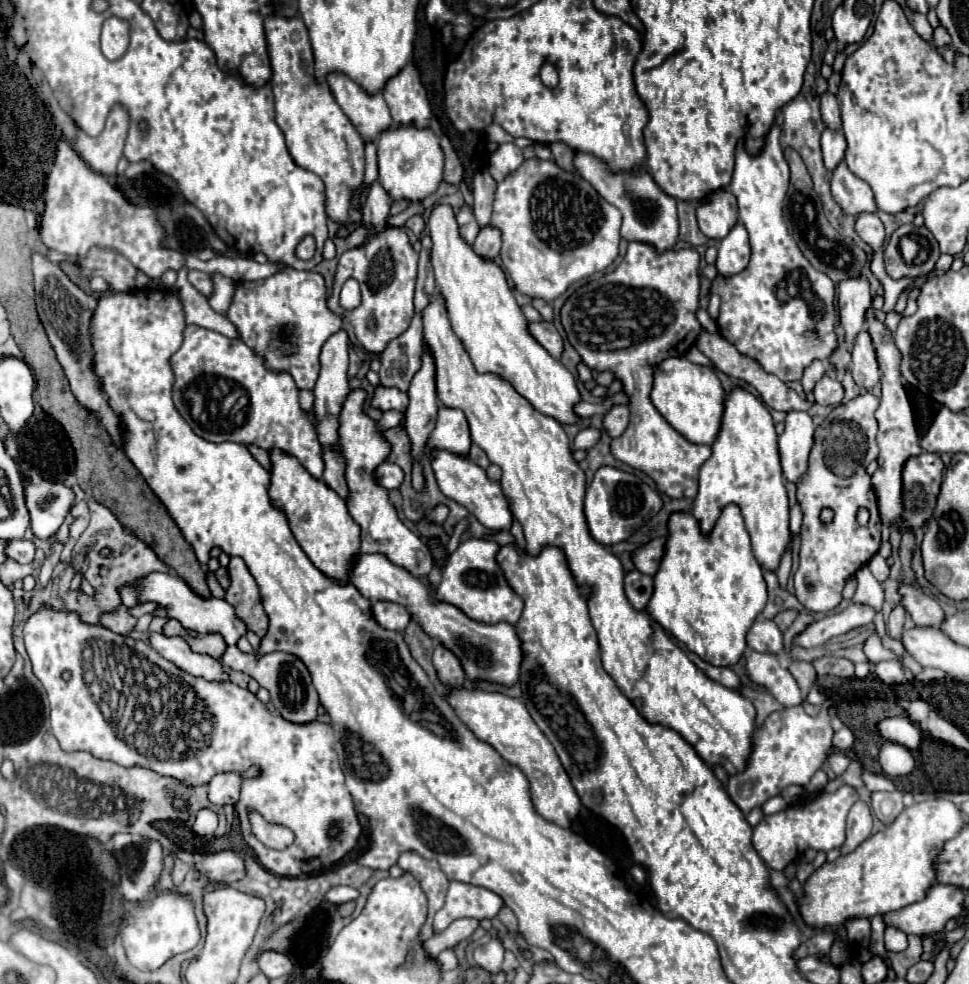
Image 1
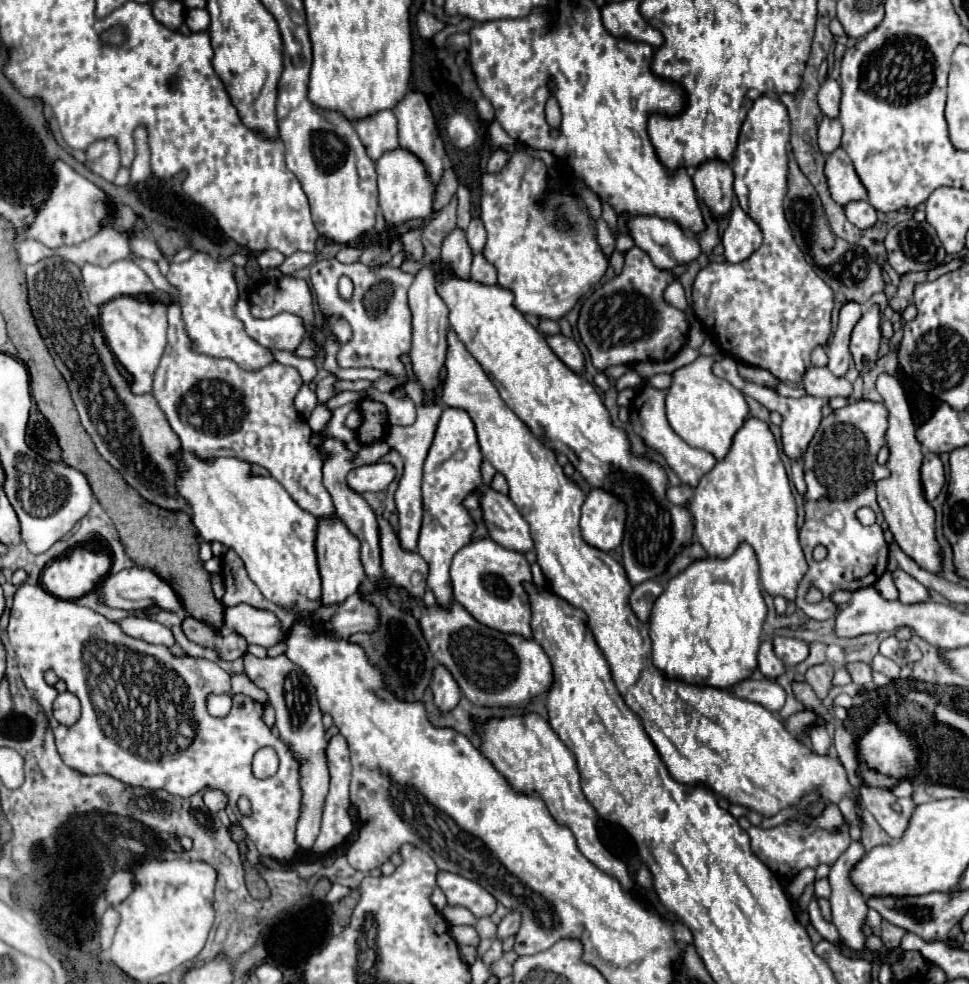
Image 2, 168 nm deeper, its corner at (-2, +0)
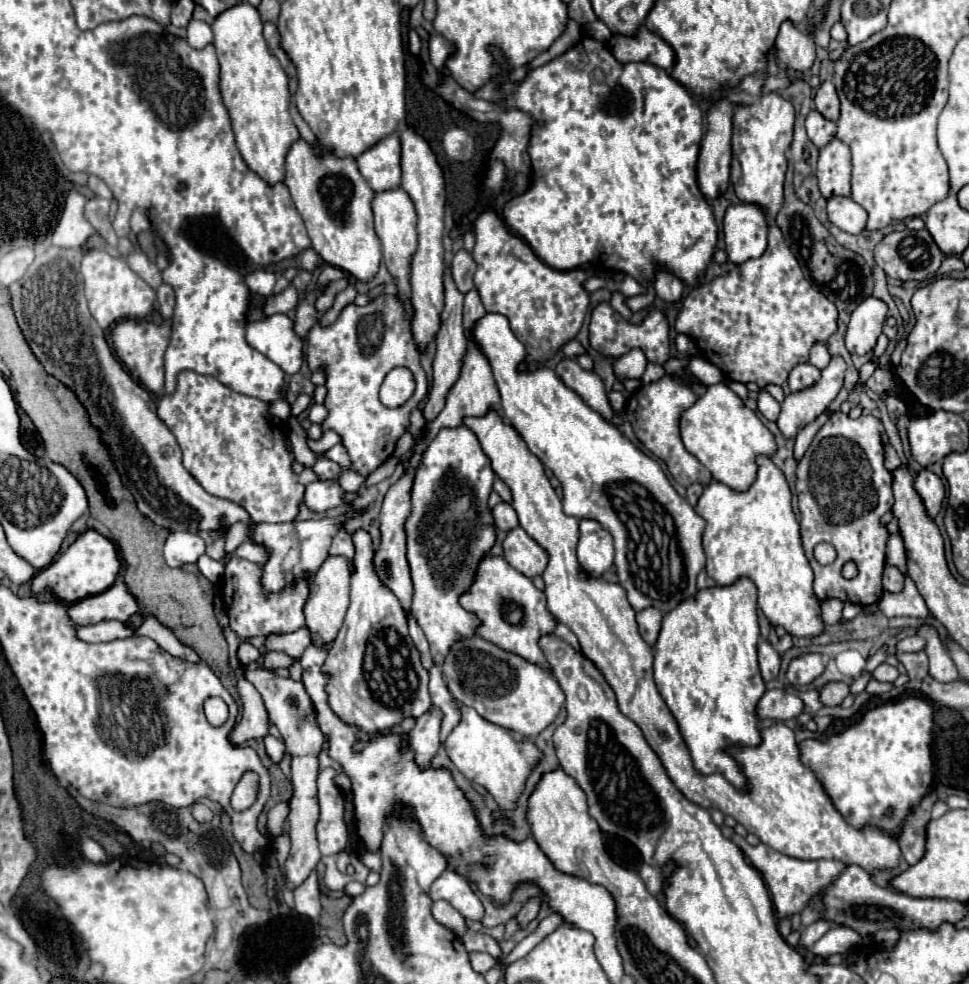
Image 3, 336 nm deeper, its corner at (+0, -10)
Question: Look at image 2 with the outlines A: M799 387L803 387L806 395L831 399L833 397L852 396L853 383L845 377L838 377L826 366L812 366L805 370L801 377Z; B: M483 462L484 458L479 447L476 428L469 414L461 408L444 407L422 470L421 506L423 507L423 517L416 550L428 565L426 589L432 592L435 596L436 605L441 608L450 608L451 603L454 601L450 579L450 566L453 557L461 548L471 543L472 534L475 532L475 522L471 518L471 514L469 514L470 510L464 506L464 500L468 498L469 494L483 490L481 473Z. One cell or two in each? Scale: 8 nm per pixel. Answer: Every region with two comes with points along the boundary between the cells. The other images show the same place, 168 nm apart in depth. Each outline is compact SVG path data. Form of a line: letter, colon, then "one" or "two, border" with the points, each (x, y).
A: one
B: one

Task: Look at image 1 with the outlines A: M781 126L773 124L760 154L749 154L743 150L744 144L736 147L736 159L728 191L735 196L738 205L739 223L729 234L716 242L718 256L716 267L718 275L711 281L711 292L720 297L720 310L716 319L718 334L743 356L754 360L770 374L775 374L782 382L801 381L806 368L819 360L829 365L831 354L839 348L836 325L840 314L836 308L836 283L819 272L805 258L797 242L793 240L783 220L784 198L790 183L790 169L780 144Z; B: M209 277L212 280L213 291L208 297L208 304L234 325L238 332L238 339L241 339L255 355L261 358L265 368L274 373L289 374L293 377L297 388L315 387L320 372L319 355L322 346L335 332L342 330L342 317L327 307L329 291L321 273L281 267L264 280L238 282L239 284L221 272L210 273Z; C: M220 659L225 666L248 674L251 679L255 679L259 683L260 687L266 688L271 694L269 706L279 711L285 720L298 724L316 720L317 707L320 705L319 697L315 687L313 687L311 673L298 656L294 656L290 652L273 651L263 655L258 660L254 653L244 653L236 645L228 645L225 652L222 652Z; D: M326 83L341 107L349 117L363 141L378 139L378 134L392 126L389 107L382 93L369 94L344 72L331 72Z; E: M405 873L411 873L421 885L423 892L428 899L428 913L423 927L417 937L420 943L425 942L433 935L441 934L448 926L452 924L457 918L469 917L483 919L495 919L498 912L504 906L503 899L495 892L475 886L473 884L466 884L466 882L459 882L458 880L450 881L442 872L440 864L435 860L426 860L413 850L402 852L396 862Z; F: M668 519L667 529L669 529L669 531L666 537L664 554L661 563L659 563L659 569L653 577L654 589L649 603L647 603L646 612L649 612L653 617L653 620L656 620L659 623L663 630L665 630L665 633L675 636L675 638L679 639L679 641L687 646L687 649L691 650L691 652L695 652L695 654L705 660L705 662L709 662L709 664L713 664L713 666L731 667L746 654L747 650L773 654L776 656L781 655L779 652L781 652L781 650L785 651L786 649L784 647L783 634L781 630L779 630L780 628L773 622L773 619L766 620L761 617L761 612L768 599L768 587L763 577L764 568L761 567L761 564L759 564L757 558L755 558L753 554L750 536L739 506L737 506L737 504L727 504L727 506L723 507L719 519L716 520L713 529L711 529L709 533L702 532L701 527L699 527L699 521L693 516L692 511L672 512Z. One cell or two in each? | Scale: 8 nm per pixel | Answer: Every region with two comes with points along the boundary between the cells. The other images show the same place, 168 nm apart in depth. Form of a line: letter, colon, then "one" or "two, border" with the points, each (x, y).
A: two, border (739, 223), (748, 236), (748, 263), (740, 272), (729, 277), (717, 275)
B: two, border (236, 283), (228, 306), (223, 312), (224, 314)
C: one
D: one
E: two, border (450, 881), (446, 894), (442, 899), (442, 904), (434, 914), (431, 922), (434, 934)
F: two, border (760, 616), (752, 622), (746, 631), (745, 646), (747, 649)

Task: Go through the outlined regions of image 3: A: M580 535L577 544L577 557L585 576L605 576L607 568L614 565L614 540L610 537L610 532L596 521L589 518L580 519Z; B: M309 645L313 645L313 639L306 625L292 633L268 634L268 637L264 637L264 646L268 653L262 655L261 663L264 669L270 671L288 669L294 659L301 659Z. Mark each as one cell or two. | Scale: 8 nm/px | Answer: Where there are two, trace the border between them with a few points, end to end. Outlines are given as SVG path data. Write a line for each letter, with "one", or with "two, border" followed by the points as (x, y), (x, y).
A: one
B: two, border (268, 652), (270, 650), (282, 651), (293, 659)

